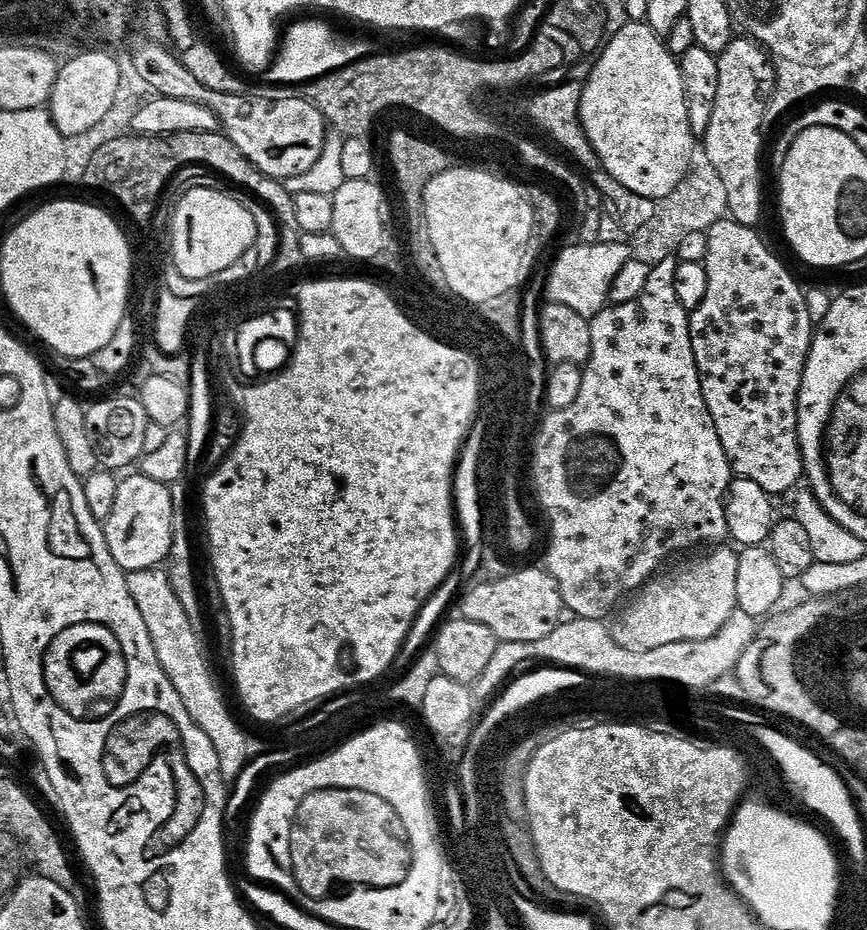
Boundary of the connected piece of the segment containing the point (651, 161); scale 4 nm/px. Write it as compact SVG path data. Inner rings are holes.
M628 22L625 23L622 30L618 30L618 34L614 34L614 38L604 47L603 52L595 57L594 63L596 65L593 66L588 80L583 81L584 93L580 99L580 121L586 130L586 138L590 138L590 146L594 146L594 150L598 154L601 169L608 171L627 190L640 195L646 201L665 200L670 194L674 194L674 190L686 178L689 168L692 167L694 153L698 148L698 138L690 130L690 118L686 114L686 90L682 86L682 70L679 59L670 54L667 43L647 22Z

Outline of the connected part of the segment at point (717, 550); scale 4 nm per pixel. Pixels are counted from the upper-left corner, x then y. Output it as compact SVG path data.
M713 547L703 554L688 558L693 560L678 565L673 572L664 570L653 576L627 601L628 609L624 613L621 611L611 621L610 631L614 642L622 646L622 650L642 654L658 650L658 646L670 646L674 642L714 638L714 634L726 626L730 614L738 610L736 603L740 558L735 547L728 547Z

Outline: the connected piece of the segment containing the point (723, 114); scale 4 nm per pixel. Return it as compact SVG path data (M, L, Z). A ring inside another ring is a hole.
M747 38L733 39L718 56L718 98L714 98L714 114L710 114L710 126L702 138L703 155L726 185L728 216L747 228L756 228L764 216L760 155L766 152L764 115L770 112L770 101L778 88L775 66L763 44Z

